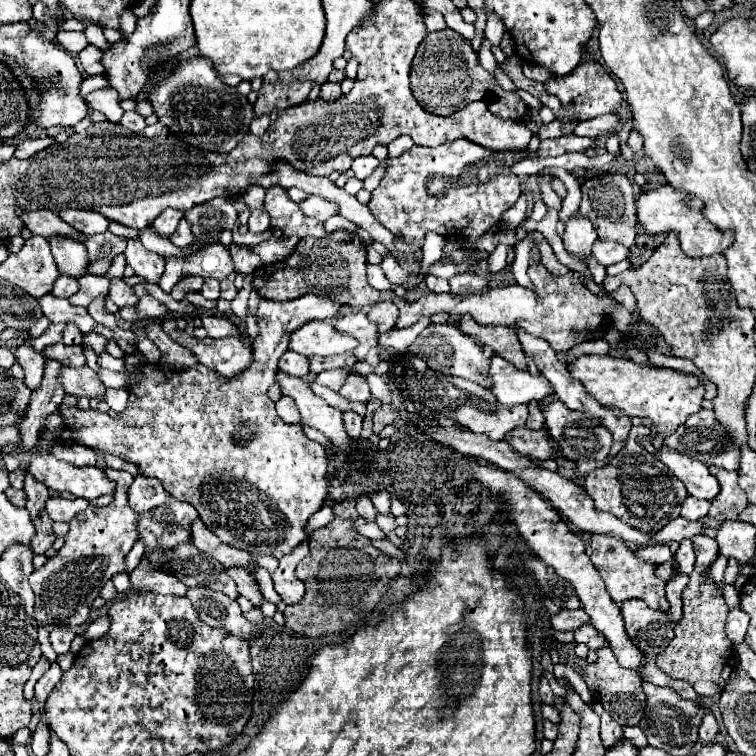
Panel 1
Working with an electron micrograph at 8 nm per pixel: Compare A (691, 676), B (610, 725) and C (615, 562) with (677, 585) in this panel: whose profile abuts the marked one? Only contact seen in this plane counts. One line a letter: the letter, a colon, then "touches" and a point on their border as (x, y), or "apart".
A: touches (681, 600)
B: apart
C: touches (666, 596)

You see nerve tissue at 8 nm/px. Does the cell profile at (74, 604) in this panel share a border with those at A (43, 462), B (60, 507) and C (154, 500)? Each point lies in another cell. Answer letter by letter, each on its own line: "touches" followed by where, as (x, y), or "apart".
A: touches (111, 480)
B: touches (78, 513)
C: touches (133, 509)

